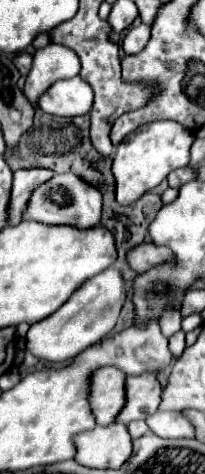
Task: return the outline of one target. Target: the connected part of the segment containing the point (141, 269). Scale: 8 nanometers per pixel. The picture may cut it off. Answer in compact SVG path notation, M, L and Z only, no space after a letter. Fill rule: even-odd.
M140 244L128 252L128 262L138 274L144 274L154 266L168 264L172 258L174 258L172 250L156 244Z

